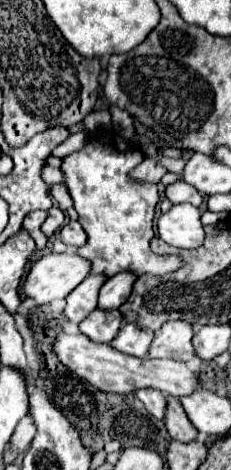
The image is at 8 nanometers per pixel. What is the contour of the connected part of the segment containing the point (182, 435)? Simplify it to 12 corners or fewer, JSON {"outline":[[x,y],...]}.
{"outline":[[167,396],[165,426],[173,440],[191,442],[197,430],[181,402]]}

